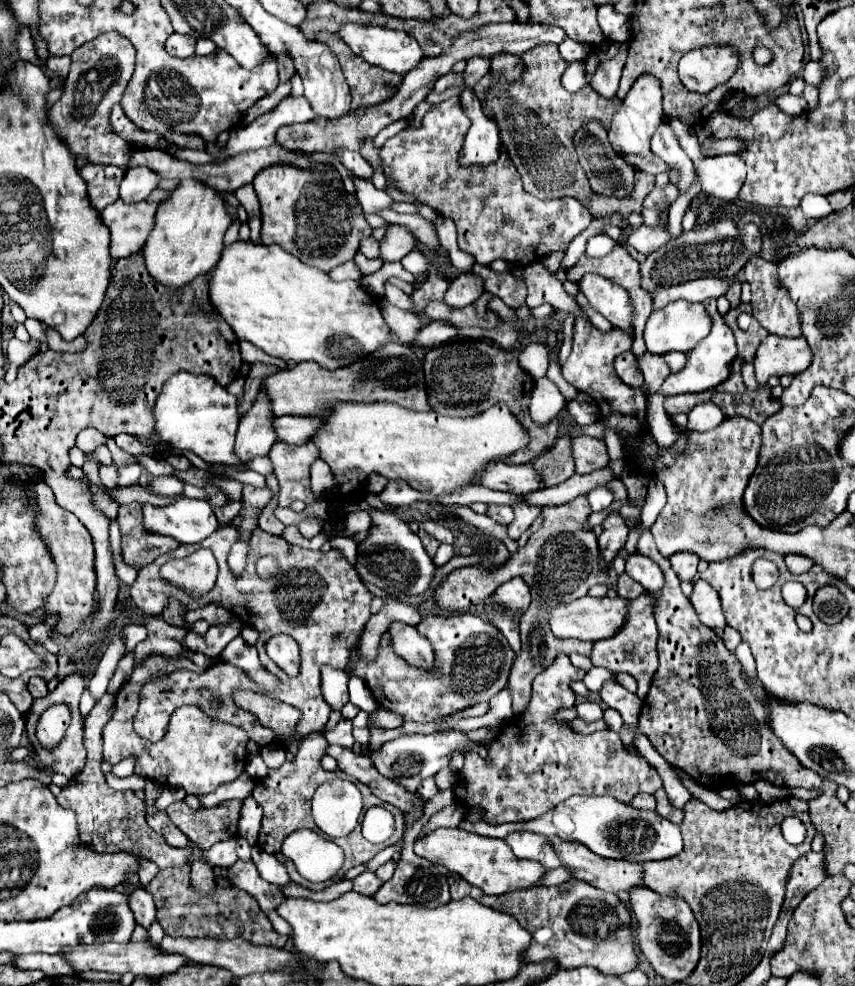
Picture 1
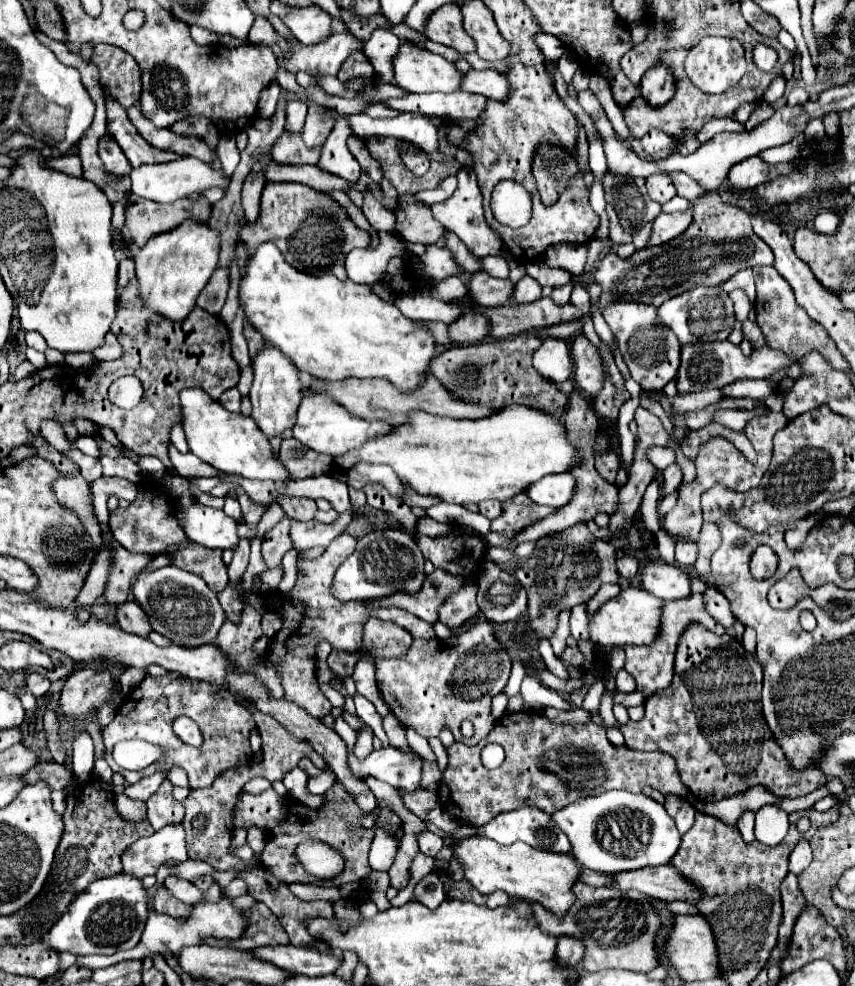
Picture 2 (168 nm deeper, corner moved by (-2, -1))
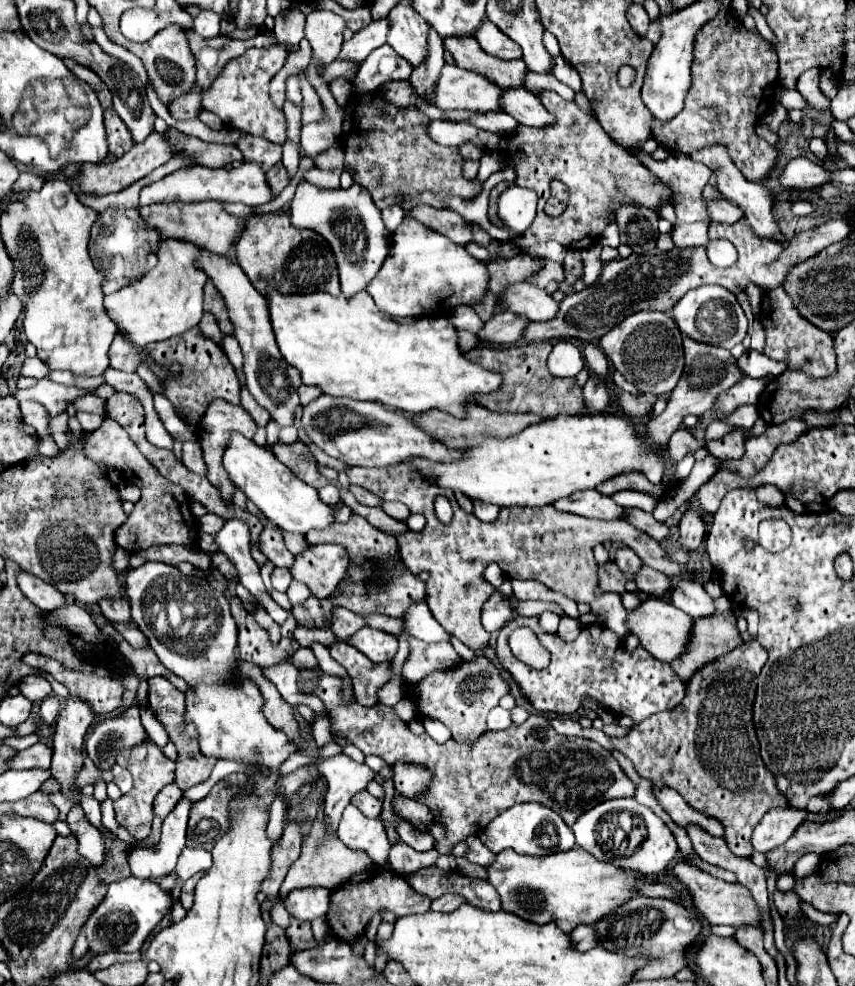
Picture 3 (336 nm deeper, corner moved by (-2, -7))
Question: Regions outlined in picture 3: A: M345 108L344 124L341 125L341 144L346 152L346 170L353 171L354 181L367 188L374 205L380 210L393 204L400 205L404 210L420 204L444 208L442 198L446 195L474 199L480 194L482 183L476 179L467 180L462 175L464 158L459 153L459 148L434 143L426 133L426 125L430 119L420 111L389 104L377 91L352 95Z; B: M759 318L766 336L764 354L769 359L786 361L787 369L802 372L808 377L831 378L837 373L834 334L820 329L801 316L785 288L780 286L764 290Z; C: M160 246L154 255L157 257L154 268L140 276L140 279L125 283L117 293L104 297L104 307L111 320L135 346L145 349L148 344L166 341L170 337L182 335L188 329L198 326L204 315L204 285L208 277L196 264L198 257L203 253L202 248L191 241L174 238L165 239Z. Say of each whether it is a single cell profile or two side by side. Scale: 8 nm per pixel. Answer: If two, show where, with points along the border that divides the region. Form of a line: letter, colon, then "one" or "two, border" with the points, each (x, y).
A: one
B: one
C: one

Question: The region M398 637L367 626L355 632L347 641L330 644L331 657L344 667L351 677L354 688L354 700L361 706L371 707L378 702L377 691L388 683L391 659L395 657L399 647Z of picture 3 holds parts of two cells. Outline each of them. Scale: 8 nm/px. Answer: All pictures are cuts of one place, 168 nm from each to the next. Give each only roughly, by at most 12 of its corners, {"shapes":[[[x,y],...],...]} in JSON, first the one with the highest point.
{"shapes":[[[367,626],[346,641],[375,663],[391,662],[398,637]],[[346,641],[329,652],[351,677],[356,703],[376,705],[390,662],[375,663]]]}

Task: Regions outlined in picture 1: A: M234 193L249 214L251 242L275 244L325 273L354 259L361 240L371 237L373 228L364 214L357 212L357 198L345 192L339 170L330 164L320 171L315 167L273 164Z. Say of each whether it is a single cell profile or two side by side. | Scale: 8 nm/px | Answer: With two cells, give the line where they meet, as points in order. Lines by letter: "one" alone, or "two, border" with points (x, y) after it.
A: two, border (252, 183), (251, 185), (259, 203), (261, 221), (260, 242)

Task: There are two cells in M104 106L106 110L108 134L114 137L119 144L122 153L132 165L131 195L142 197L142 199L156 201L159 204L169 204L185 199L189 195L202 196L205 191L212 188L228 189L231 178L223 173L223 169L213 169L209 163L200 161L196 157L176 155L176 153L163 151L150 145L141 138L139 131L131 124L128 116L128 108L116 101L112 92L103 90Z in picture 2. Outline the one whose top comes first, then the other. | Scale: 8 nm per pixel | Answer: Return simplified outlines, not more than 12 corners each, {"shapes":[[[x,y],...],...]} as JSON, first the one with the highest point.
{"shapes":[[[103,90],[107,133],[132,168],[182,155],[157,149],[131,124],[128,108]],[[196,157],[132,168],[131,195],[169,204],[231,178]]]}

